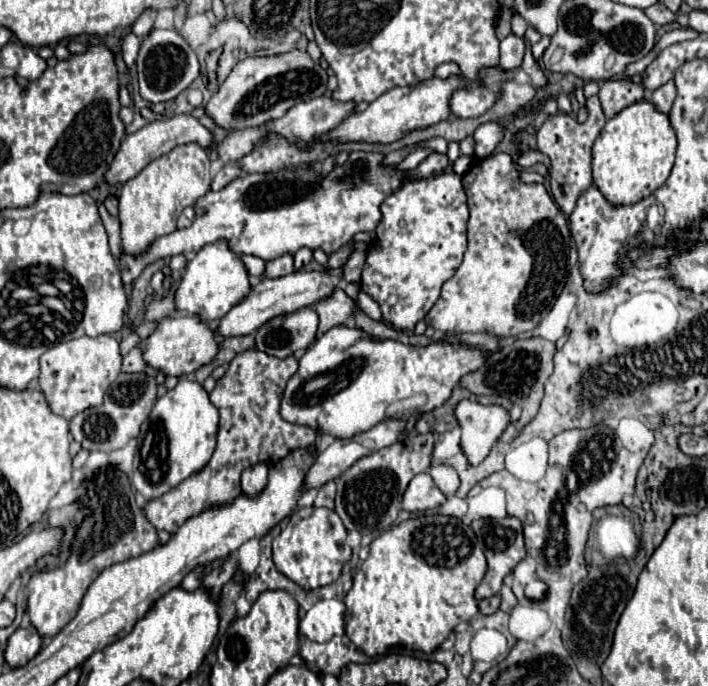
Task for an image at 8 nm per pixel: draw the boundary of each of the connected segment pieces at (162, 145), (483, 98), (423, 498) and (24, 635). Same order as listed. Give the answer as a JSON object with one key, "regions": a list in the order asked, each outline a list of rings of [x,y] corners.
{"regions":[[[[179,114],[179,116],[173,116],[173,118],[167,118],[167,120],[157,120],[157,122],[151,122],[147,124],[145,128],[125,136],[113,164],[109,166],[107,174],[105,174],[105,180],[109,184],[117,184],[117,182],[127,182],[131,180],[133,176],[137,176],[139,170],[145,168],[145,164],[149,164],[151,160],[155,160],[157,156],[163,156],[165,152],[169,152],[173,146],[177,144],[189,144],[189,142],[197,142],[199,146],[211,146],[213,144],[213,134],[197,120],[193,118],[191,114]]],[[[469,84],[467,88],[461,88],[451,98],[451,112],[459,118],[477,118],[485,114],[499,98],[497,90]]],[[[417,474],[403,496],[403,508],[407,512],[423,512],[433,510],[445,502],[445,494],[433,484],[429,474]]],[[[33,626],[17,628],[7,640],[5,664],[11,668],[19,668],[21,664],[27,664],[39,650],[41,650],[41,636]]]]}

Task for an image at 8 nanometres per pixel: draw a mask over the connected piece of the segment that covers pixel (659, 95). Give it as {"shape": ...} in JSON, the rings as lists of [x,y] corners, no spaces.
{"shape":[[[667,82],[667,84],[663,84],[661,88],[657,88],[657,90],[651,94],[649,102],[651,102],[659,112],[669,114],[669,110],[671,110],[671,106],[673,106],[675,96],[677,96],[675,84],[673,84],[673,82]]]}

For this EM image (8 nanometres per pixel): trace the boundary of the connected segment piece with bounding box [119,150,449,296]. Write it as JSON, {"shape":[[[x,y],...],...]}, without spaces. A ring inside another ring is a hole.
{"shape":[[[349,152],[343,164],[335,164],[329,174],[317,172],[313,166],[283,168],[281,172],[259,172],[235,178],[219,192],[209,192],[197,202],[197,218],[189,228],[175,230],[173,234],[157,238],[151,248],[141,256],[123,254],[119,270],[128,296],[133,280],[147,264],[157,258],[177,256],[187,250],[199,252],[205,244],[221,238],[229,240],[235,254],[253,254],[263,260],[273,260],[283,254],[295,254],[299,248],[321,248],[327,254],[343,248],[355,234],[373,232],[381,222],[381,202],[397,192],[407,178],[429,178],[449,166],[447,154],[431,152],[413,170],[399,170],[385,166],[385,156],[379,152]]]}

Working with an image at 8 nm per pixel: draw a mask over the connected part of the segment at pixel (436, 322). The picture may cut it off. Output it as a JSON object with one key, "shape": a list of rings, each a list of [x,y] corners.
{"shape":[[[505,152],[477,162],[463,176],[463,188],[469,206],[469,246],[453,278],[443,284],[437,304],[425,316],[425,324],[443,334],[489,334],[495,338],[531,332],[553,308],[567,276],[567,252],[571,246],[569,224],[543,184],[525,184],[519,180],[519,170]]]}

